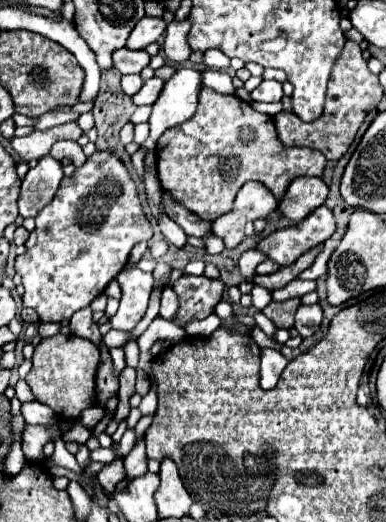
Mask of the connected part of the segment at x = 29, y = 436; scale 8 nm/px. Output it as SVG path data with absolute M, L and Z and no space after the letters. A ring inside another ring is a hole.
M26 426L24 434L22 434L22 450L28 462L44 462L44 444L58 438L60 436L60 428L54 426Z

